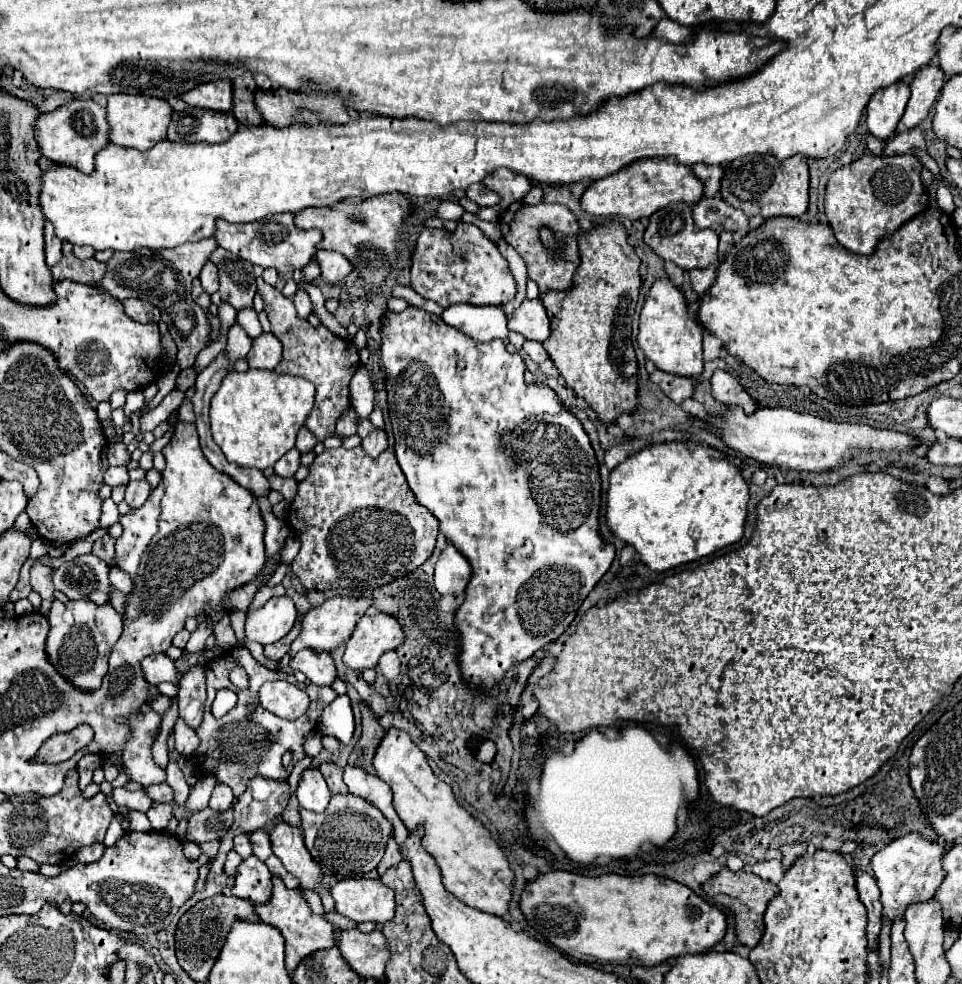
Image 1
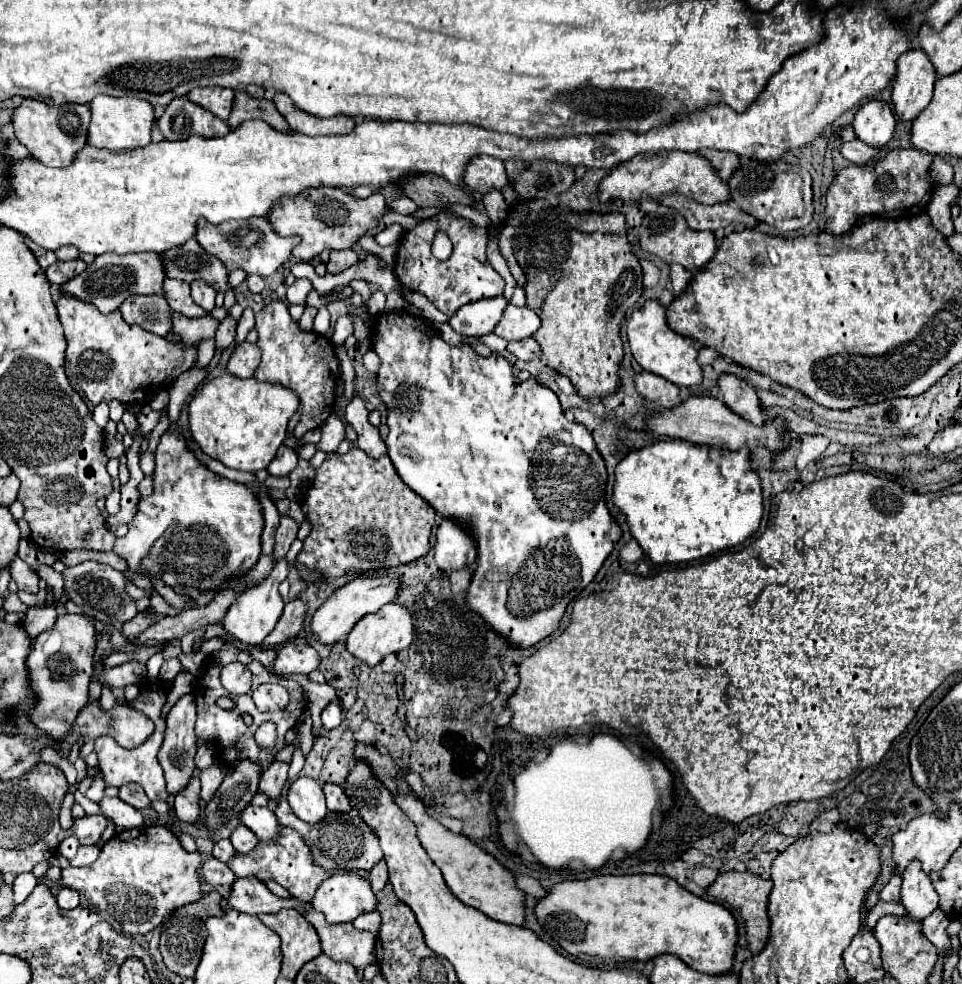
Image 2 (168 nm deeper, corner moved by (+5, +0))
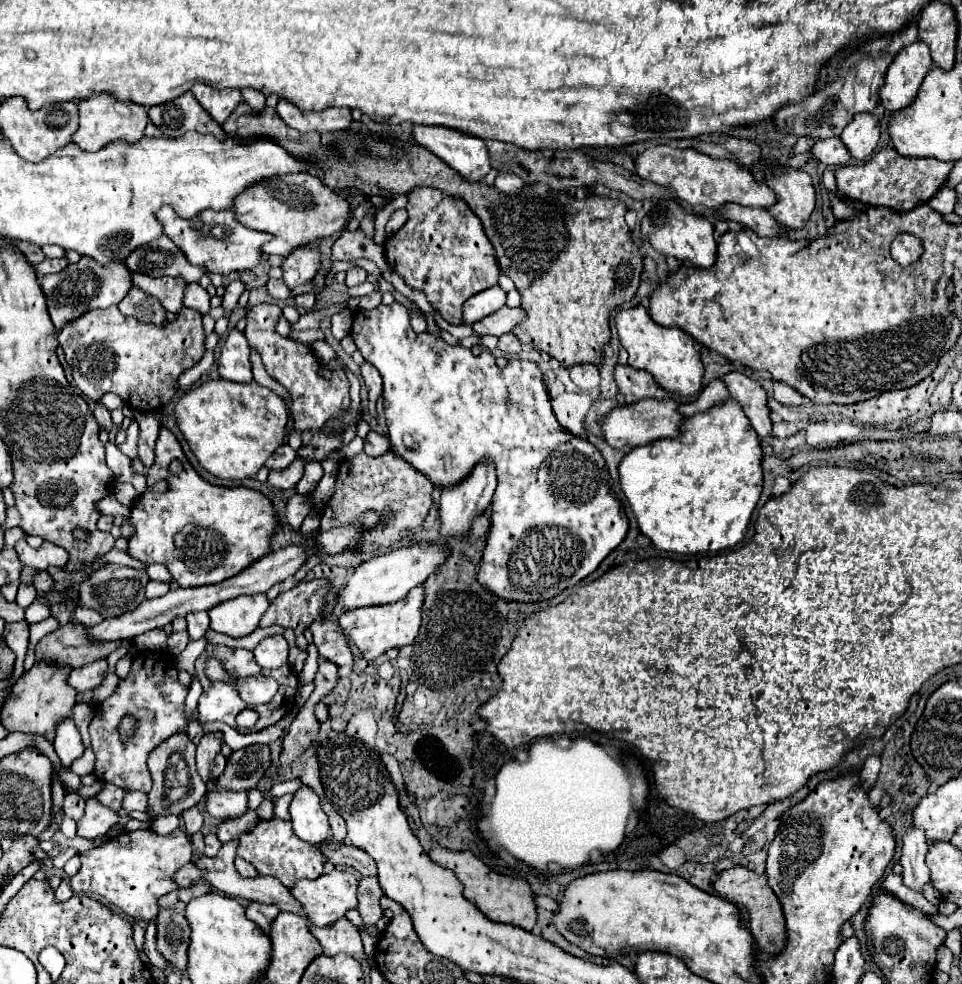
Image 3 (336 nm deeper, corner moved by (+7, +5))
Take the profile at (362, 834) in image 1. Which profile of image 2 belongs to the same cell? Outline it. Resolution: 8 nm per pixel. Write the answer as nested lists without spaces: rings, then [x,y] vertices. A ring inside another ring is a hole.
[[[282,798],[278,808],[276,808],[276,816],[282,822],[282,826],[290,826],[290,828],[300,832],[304,842],[310,846],[314,862],[330,874],[360,870],[360,868],[370,870],[384,856],[382,848],[378,846],[378,834],[374,834],[374,830],[370,830],[370,826],[366,826],[366,822],[362,822],[362,818],[358,818],[356,808],[352,812],[346,812],[346,814],[330,814],[328,812],[322,822],[318,822],[316,826],[310,826],[308,822],[302,822],[292,812],[288,800]]]

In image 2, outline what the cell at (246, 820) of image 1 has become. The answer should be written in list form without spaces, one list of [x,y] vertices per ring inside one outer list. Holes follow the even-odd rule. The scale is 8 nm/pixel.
[[[274,762],[268,770],[262,772],[258,792],[266,794],[268,800],[278,802],[282,796],[282,788],[286,784],[286,778],[288,778],[288,764],[286,762]]]

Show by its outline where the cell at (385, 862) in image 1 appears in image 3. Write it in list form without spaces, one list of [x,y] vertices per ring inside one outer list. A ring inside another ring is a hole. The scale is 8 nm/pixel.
[[[362,877],[358,881],[358,913],[368,927],[376,927],[378,919],[382,917],[380,909],[380,899],[382,899],[382,889],[378,885],[378,877]]]

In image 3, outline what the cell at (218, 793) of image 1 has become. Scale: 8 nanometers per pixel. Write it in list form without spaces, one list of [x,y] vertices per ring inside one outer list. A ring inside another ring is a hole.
[[[216,731],[216,733],[208,733],[200,739],[200,743],[196,745],[196,765],[198,765],[198,773],[200,777],[208,783],[208,775],[210,775],[210,769],[214,765],[214,757],[218,755],[220,747],[222,747],[222,739],[224,739],[224,733],[222,731]]]

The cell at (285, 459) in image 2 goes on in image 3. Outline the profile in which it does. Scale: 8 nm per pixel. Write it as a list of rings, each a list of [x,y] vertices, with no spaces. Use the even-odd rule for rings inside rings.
[[[284,443],[284,445],[280,445],[280,447],[268,457],[266,467],[268,467],[268,469],[278,469],[278,471],[282,471],[282,469],[286,469],[294,459],[296,459],[296,451],[294,451],[288,443]]]

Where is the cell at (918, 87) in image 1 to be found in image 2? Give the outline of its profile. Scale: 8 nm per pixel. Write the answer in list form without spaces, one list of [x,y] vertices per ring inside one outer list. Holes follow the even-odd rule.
[[[914,48],[898,58],[898,74],[892,84],[892,106],[898,120],[914,120],[932,100],[936,70],[930,58]]]

